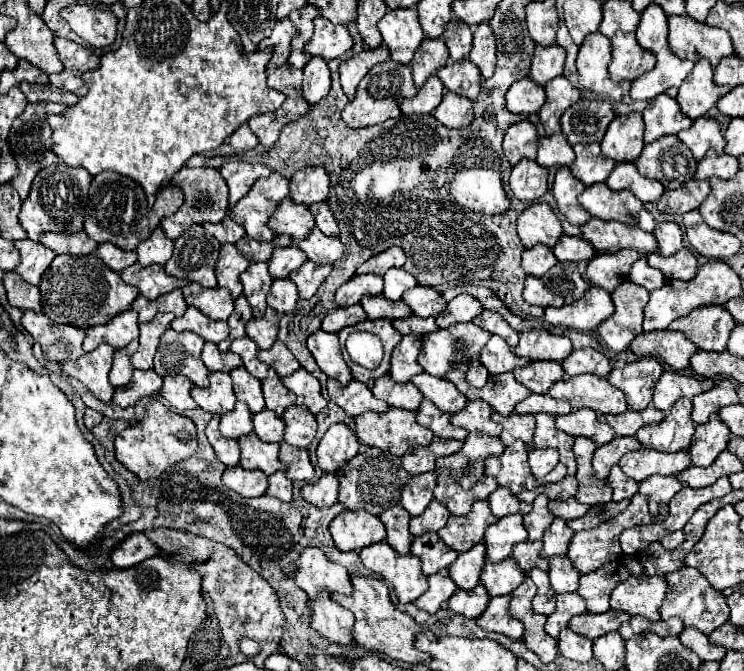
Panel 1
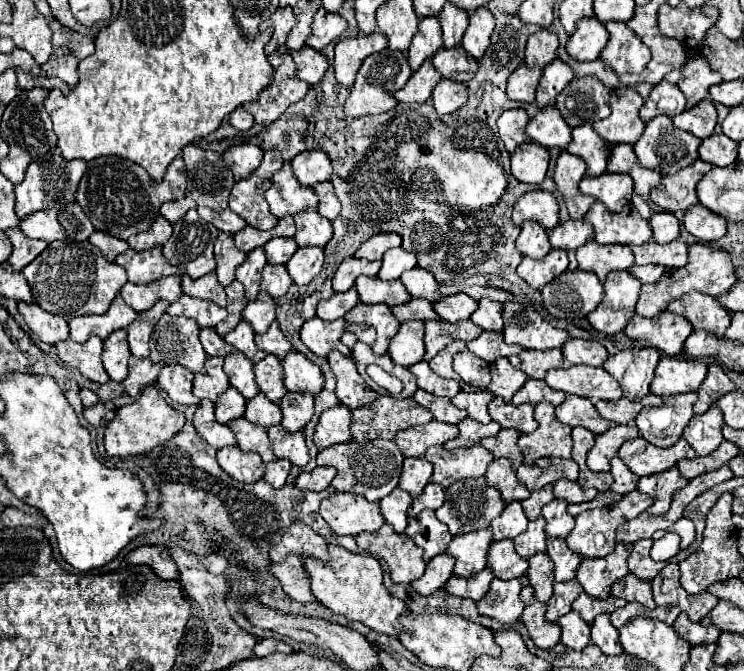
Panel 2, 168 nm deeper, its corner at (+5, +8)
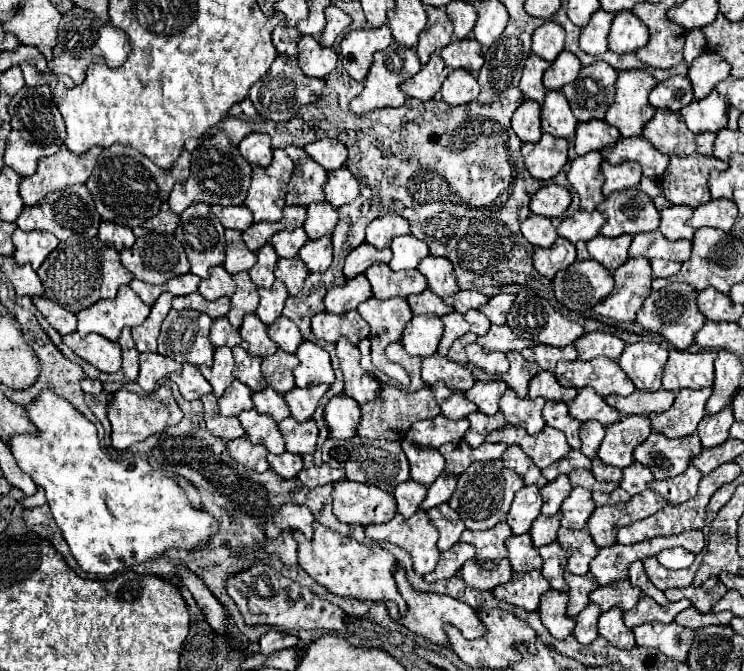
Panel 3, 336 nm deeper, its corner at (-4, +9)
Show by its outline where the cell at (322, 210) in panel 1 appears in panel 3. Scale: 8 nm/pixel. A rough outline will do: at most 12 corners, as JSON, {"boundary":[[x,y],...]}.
{"boundary":[[346,167],[328,173],[326,201],[334,209],[356,199],[358,181]]}

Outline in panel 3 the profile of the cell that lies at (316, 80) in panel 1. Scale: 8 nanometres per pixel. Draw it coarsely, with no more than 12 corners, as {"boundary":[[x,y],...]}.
{"boundary":[[314,37],[298,43],[300,69],[324,79],[336,69],[336,51]]}

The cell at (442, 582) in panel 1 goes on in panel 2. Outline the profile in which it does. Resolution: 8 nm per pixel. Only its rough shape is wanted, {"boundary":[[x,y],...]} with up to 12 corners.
{"boundary":[[439,554],[413,586],[427,596],[445,586],[455,558]]}

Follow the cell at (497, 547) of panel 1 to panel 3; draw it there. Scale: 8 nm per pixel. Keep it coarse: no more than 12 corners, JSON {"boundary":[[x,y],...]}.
{"boundary":[[536,485],[522,487],[506,519],[514,535],[528,533],[540,515]]}

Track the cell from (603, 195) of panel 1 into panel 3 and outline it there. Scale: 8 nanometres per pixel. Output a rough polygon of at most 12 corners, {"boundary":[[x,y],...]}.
{"boundary":[[602,161],[602,193],[636,189],[642,179],[640,165]]}

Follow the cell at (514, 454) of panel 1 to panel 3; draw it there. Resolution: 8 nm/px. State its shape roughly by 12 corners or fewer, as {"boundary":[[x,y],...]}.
{"boundary":[[506,425],[488,443],[518,445],[540,469],[570,451],[564,433],[548,425],[530,435]]}

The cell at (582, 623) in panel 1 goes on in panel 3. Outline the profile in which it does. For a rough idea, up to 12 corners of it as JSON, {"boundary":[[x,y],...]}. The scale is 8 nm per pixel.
{"boundary":[[630,581],[596,587],[590,601],[602,611],[632,609],[640,589]]}

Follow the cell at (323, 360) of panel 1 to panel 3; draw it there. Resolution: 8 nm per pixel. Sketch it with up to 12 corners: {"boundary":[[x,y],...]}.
{"boundary":[[324,311],[312,317],[318,341],[348,337],[354,345],[368,337],[358,311]]}

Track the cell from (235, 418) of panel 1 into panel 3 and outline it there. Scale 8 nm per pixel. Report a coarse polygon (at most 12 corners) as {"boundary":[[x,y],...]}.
{"boundary":[[236,379],[218,399],[224,417],[254,407],[252,391]]}

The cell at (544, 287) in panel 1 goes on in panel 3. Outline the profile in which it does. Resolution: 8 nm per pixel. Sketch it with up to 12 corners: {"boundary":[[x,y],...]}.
{"boundary":[[562,237],[534,251],[534,269],[546,279],[576,261],[576,247]]}

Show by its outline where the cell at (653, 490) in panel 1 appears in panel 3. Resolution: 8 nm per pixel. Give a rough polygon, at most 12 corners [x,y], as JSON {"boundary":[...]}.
{"boundary":[[694,465],[648,487],[668,505],[680,505],[698,493],[702,473]]}

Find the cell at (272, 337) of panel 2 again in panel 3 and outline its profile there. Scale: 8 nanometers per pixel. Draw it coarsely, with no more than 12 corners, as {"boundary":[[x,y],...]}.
{"boundary":[[284,315],[268,325],[268,335],[286,353],[302,343],[296,323]]}

